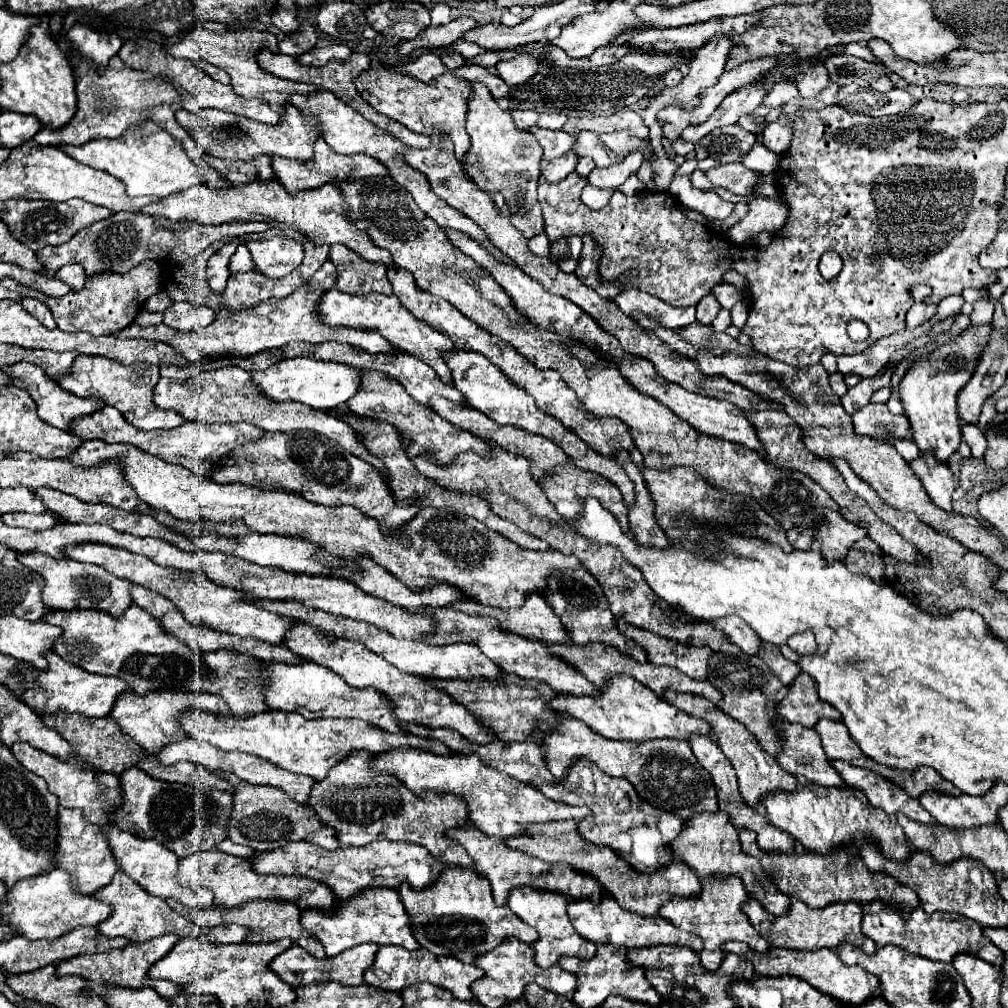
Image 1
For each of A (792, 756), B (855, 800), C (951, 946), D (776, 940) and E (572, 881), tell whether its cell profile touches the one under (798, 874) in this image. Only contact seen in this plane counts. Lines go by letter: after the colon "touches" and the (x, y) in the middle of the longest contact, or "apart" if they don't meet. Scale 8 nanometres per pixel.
A: apart
B: touches (817, 852)
C: touches (891, 904)
D: touches (827, 904)
E: apart

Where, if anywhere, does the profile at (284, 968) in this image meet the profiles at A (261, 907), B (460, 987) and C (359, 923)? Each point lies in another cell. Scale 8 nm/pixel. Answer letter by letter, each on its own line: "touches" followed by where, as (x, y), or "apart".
A: touches (308, 951)
B: touches (370, 965)
C: touches (353, 947)

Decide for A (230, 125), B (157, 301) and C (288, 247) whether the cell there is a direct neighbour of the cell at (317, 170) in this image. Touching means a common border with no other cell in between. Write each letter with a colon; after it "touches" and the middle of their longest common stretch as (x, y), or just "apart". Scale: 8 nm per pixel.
A: touches (298, 159)
B: apart
C: apart

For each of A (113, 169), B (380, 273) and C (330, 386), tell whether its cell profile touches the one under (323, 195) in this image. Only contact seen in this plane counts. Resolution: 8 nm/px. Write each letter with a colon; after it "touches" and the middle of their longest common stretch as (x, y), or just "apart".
A: touches (193, 186)
B: touches (359, 254)
C: apart

